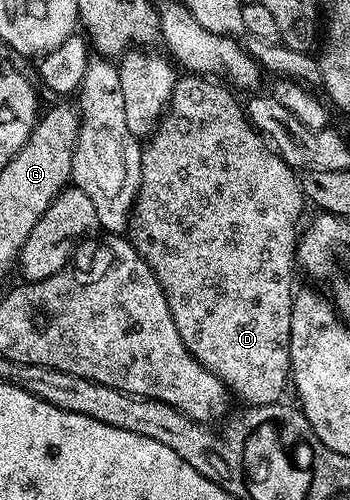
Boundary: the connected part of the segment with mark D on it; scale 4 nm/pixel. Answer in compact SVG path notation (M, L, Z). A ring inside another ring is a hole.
M187 73L176 78L175 88L171 94L170 104L155 128L153 134L146 140L141 161L141 185L139 196L135 199L133 212L133 242L140 257L151 266L151 272L157 277L161 289L167 298L169 313L173 313L173 321L177 325L177 333L181 333L181 341L185 349L205 369L212 371L243 405L263 407L266 403L280 402L283 390L288 390L291 373L291 358L289 357L289 337L291 336L291 301L293 286L291 282L297 275L297 230L299 214L305 208L303 184L296 168L288 165L270 146L266 139L251 126L247 112L242 102L238 103L232 92L222 82L212 81L207 77L196 77Z

